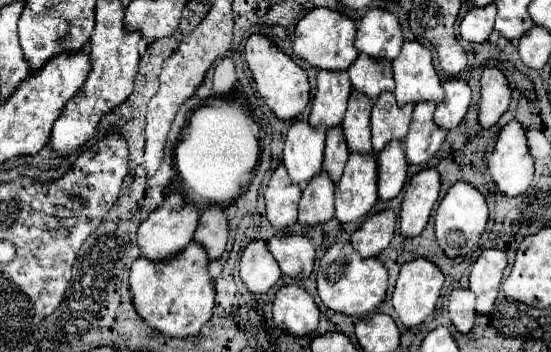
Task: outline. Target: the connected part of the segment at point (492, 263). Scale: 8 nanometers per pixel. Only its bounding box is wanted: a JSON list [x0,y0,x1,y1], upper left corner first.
[470,248,508,314]

